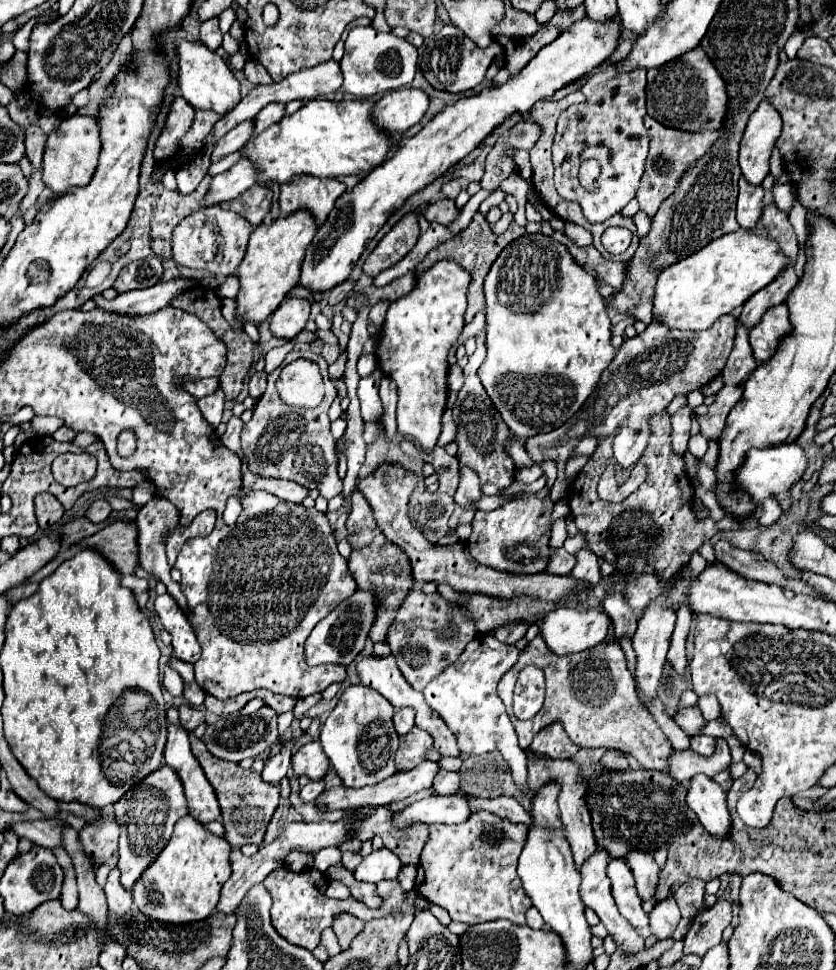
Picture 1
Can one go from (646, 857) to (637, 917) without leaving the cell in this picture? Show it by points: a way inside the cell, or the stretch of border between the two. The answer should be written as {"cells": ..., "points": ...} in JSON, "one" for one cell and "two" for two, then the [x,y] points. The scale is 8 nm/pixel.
{"cells":"two","points":[[625,859],[628,863],[628,866],[630,867],[630,870],[632,871],[632,874],[634,875],[635,887],[638,896],[643,901]]}

